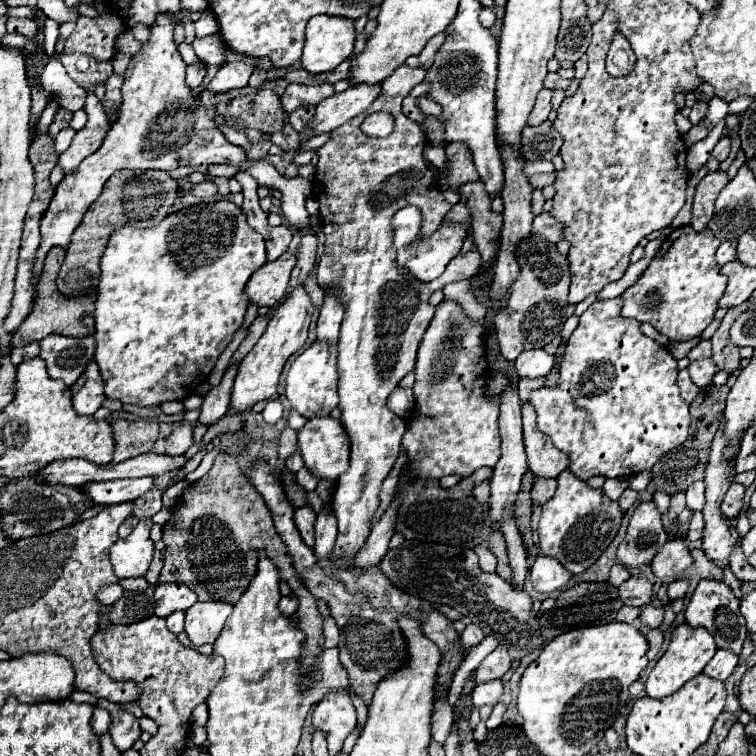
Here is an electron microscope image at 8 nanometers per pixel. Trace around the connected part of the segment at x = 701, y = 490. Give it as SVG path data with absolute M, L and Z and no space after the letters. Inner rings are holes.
M697 480L687 488L687 508L701 510L703 504L705 504L705 484L703 480Z

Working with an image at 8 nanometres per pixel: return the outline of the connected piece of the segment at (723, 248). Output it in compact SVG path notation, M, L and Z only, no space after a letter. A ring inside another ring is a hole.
M725 240L719 248L717 248L717 262L723 266L727 262L733 262L735 260L735 254L737 254L737 242L735 240Z

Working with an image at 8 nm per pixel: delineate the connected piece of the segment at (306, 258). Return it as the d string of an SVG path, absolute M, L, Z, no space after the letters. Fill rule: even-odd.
M159 14L155 24L151 26L151 36L143 44L143 48L131 58L129 68L125 72L125 84L121 88L123 92L123 106L119 120L111 126L103 146L85 158L79 168L65 174L61 184L55 190L55 196L49 204L49 208L43 212L41 218L41 244L37 248L35 266L33 266L33 286L39 282L39 274L43 270L43 260L53 246L69 246L71 234L81 224L87 208L99 198L103 184L119 170L175 170L179 166L199 166L199 164L233 164L241 170L249 172L261 186L273 186L275 190L281 190L281 210L289 224L293 224L297 230L303 232L301 246L297 250L297 266L293 268L289 288L285 292L285 298L291 288L305 286L317 256L317 238L315 232L309 228L307 218L309 212L305 210L305 200L311 194L311 180L303 176L285 178L279 176L275 166L271 162L257 160L251 162L245 152L239 146L233 146L225 140L223 132L215 126L213 118L209 116L207 108L197 102L195 92L185 84L185 68L177 44L173 40L173 30L179 24L175 16Z

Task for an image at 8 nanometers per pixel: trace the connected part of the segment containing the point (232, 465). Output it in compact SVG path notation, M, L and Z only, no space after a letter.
M219 452L211 470L197 482L189 484L173 506L171 518L163 526L165 542L165 566L159 576L159 584L181 582L187 584L199 600L221 600L235 604L241 592L247 588L257 572L257 556L261 550L277 564L281 578L289 582L295 596L299 596L299 628L305 632L307 640L303 646L301 666L311 668L317 654L321 654L319 638L323 636L321 624L323 616L315 606L315 598L301 582L295 578L291 558L285 544L281 542L271 512L263 496L255 486L243 476L239 464L233 456Z

